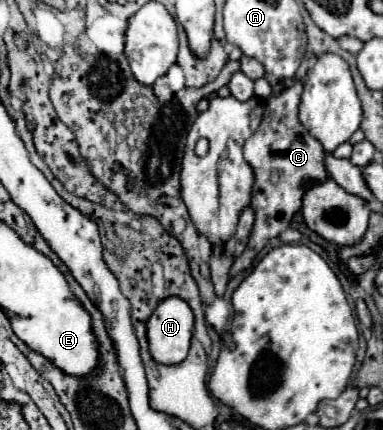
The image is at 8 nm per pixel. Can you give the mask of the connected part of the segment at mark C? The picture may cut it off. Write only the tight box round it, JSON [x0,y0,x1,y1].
[231,81,329,275]

